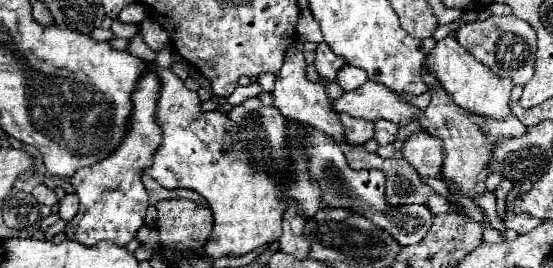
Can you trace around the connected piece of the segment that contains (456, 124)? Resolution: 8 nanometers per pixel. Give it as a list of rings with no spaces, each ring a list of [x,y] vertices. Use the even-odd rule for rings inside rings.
[[[434,81],[428,87],[432,99],[430,105],[416,117],[416,121],[422,125],[422,129],[426,133],[430,133],[432,137],[440,139],[444,143],[444,165],[442,165],[442,173],[452,179],[449,191],[452,194],[461,194],[468,198],[473,198],[477,194],[484,191],[484,181],[486,181],[486,163],[490,161],[492,155],[492,145],[498,137],[514,137],[514,135],[522,135],[526,131],[526,127],[514,117],[510,115],[510,119],[506,121],[492,121],[486,123],[484,119],[478,119],[478,115],[470,115],[468,111],[462,111],[462,107],[456,107],[456,103],[450,99],[450,95],[442,89],[442,85],[438,81]]]

